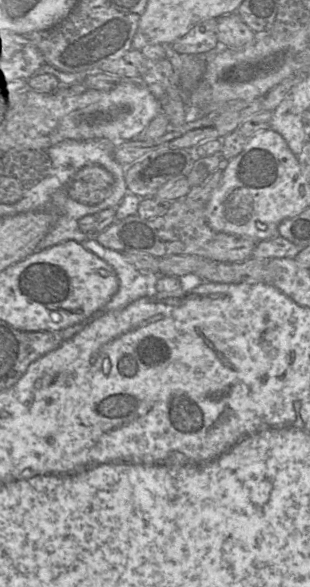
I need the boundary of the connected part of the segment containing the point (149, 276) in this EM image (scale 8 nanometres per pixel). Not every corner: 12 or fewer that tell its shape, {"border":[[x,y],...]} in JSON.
{"border":[[97,239],[81,243],[116,272],[119,289],[106,310],[156,298],[158,274],[138,270]]}

